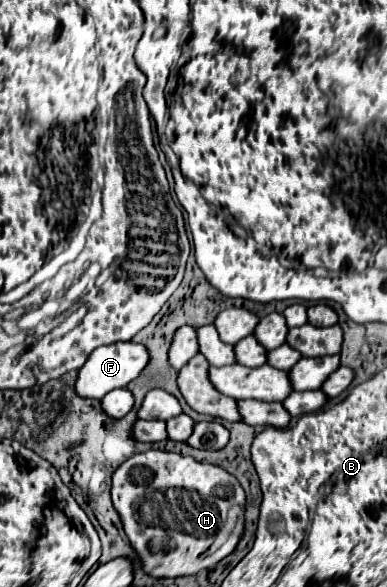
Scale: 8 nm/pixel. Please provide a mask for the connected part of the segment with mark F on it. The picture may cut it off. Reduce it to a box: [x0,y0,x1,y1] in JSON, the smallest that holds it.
[74,341,150,399]

